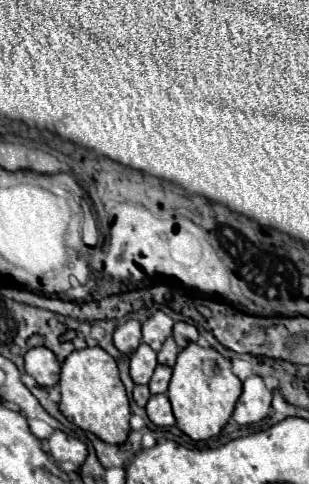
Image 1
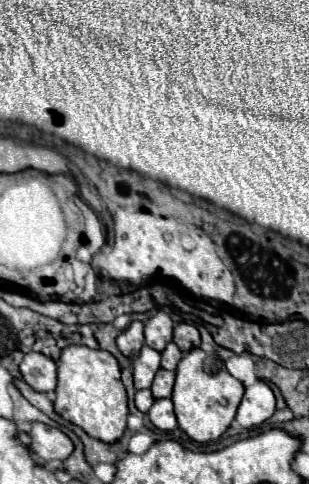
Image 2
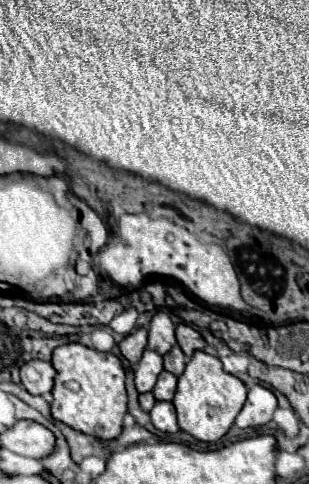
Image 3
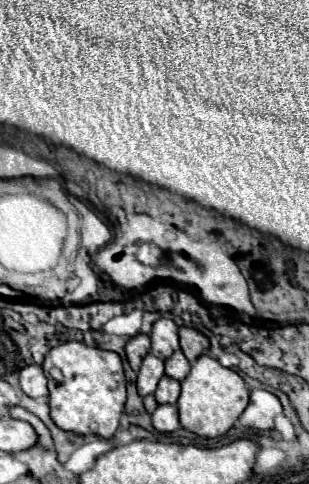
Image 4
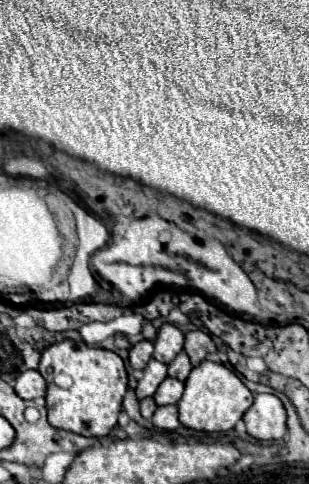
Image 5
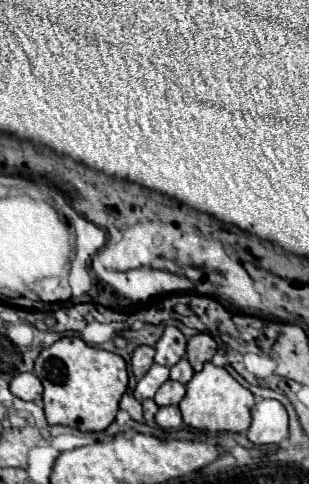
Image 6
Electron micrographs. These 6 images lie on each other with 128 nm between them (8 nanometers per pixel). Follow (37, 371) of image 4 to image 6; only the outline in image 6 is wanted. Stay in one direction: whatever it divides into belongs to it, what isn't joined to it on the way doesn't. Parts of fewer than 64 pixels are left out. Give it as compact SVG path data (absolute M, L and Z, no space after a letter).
M26 372L26 374L18 374L12 382L10 382L10 392L20 398L20 400L30 400L30 402L38 402L42 398L42 384L40 380Z

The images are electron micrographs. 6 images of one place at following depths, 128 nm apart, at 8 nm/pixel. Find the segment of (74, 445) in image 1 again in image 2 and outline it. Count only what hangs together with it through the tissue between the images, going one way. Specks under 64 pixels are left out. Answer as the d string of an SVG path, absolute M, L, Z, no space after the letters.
M32 422L32 430L28 434L30 434L28 450L32 450L42 460L66 460L72 452L70 438L58 428Z

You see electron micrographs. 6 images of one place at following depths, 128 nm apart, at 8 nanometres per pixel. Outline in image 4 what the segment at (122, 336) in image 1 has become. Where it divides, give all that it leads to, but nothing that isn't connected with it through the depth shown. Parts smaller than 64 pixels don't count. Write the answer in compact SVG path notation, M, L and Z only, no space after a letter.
M138 334L126 344L126 358L128 358L128 364L132 366L132 370L140 368L142 360L148 352L150 352L150 336L146 336L146 334Z

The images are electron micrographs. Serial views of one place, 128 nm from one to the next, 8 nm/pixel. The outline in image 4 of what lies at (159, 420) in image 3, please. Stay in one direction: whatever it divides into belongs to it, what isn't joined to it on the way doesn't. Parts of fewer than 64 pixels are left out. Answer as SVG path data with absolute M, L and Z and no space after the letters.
M162 404L152 414L152 424L158 432L174 432L180 428L178 408L174 404Z

